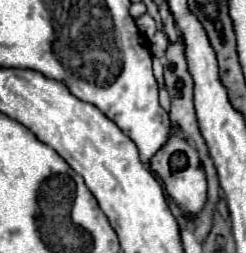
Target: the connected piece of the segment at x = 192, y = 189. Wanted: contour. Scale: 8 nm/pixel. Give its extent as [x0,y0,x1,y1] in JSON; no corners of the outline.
[150,125,208,217]

